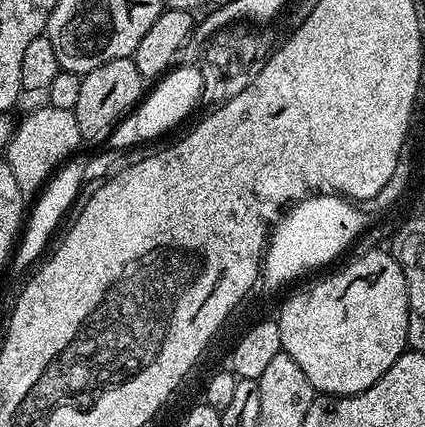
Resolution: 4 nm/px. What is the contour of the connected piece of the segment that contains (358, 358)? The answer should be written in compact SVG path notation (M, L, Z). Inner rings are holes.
M375 248L362 257L354 256L342 269L310 283L306 289L297 289L275 314L279 327L281 348L307 375L311 387L318 394L329 397L350 397L367 391L384 375L391 363L406 352L409 345L409 296L407 279L392 252L381 253Z

